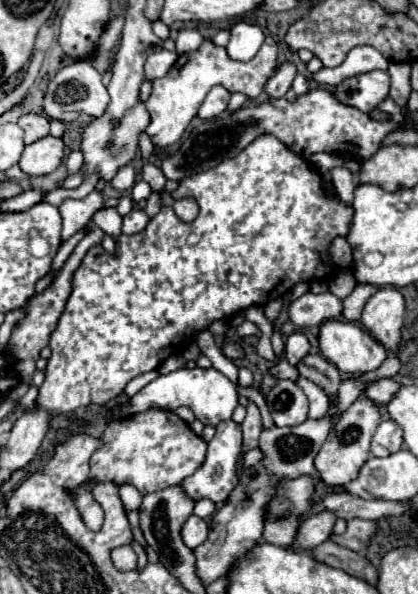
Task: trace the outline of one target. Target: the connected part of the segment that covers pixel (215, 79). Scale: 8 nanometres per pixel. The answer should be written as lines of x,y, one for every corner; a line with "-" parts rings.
265,37
259,53
249,63
233,61
227,55
225,47
215,47
209,39
205,39
205,43
197,51
179,55
173,69
165,77
153,81
153,93
147,99
151,125
145,133
151,137
155,147
167,147
177,143
183,137
189,121
197,115
197,109
203,103
205,95
215,85
223,85
225,89
229,89
229,93
245,93
249,99
255,99
265,89
269,77
277,71
277,55
277,43
271,37

